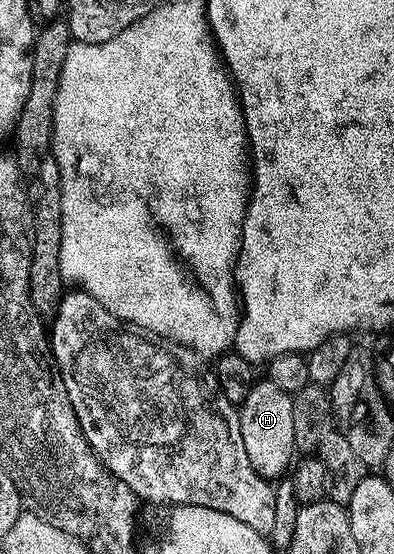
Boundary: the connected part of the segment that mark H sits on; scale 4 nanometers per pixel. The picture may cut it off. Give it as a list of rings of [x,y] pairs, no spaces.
[[[260,378],[249,389],[245,401],[238,408],[238,413],[241,421],[241,441],[245,441],[245,453],[249,453],[249,465],[257,469],[262,479],[278,480],[292,466],[297,455],[293,441],[292,392],[277,389],[277,385],[273,385],[271,379]]]

